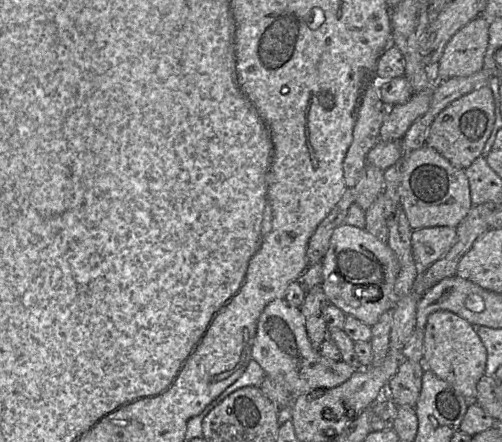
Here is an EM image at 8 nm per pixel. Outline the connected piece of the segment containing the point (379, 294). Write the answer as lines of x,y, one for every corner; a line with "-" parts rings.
343,223
333,231
321,264
321,288
328,302
346,315
372,326
385,311
393,309
399,263
387,242
380,241
365,229

